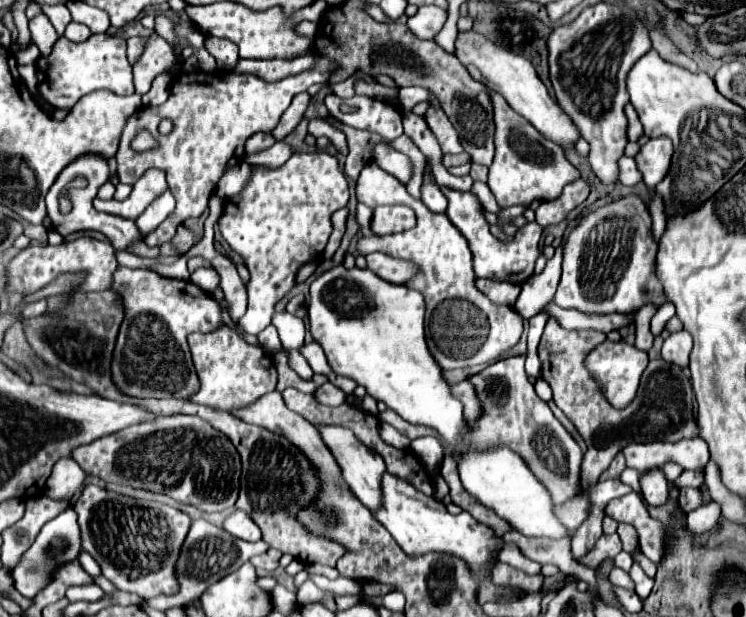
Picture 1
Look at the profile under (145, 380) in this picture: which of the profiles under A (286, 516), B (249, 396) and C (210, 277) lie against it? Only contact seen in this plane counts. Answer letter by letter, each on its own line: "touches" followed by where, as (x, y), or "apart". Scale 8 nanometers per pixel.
A: touches (162, 398)
B: touches (192, 359)
C: touches (199, 287)

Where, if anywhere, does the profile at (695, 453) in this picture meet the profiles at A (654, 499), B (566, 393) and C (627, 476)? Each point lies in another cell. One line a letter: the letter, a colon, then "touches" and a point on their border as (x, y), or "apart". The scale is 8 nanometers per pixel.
A: touches (650, 470)
B: touches (659, 440)
C: touches (634, 469)

